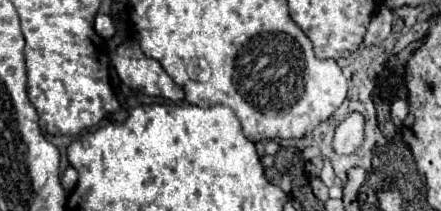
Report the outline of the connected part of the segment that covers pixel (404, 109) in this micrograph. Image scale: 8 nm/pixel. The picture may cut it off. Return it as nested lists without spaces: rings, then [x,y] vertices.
[[[396,100],[396,102],[392,104],[392,122],[394,122],[396,126],[400,126],[406,116],[408,116],[408,104],[406,104],[404,100]]]

